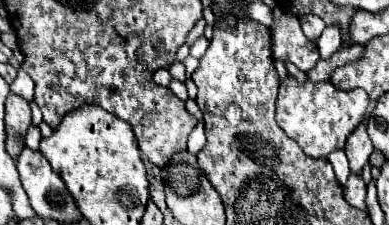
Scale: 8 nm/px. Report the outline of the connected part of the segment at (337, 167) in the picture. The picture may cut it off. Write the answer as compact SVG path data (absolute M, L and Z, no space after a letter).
M335 150L335 152L331 152L331 154L327 156L327 160L331 162L339 184L345 184L347 178L349 178L349 162L347 162L345 152L343 152L343 150Z

